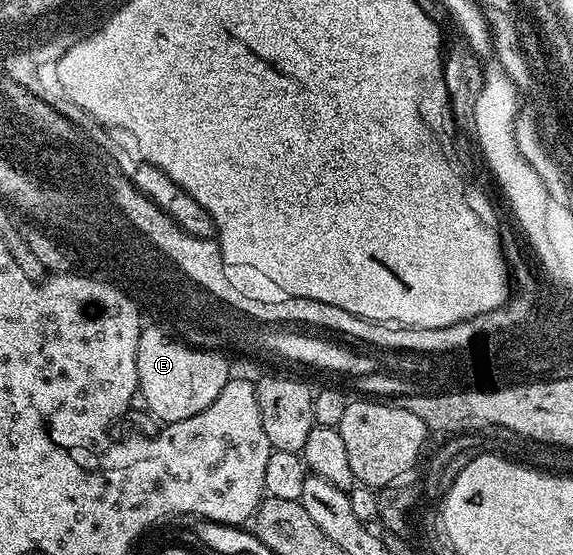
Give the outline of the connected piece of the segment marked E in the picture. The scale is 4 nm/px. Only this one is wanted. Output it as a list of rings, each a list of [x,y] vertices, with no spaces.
[[[147,326],[137,342],[137,378],[146,411],[164,425],[193,418],[212,404],[232,379],[233,368],[219,350],[194,347],[174,335],[166,336],[159,328]]]

